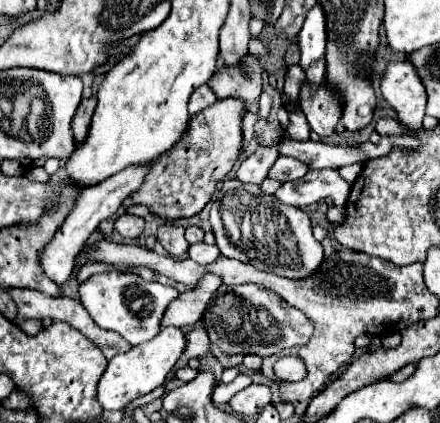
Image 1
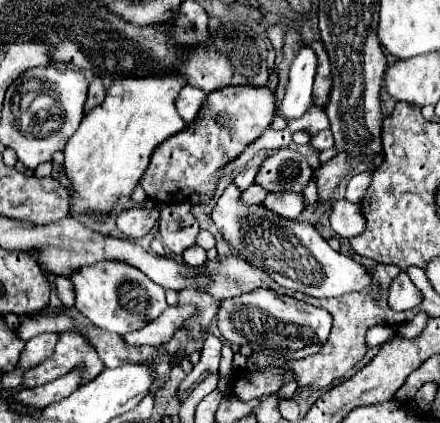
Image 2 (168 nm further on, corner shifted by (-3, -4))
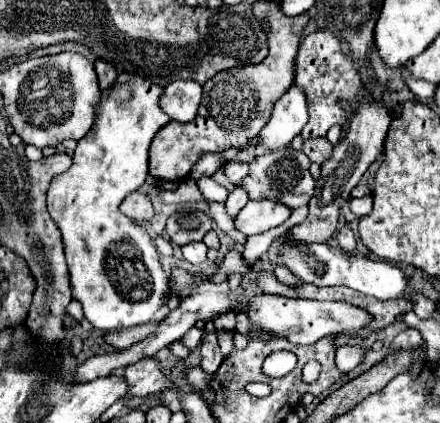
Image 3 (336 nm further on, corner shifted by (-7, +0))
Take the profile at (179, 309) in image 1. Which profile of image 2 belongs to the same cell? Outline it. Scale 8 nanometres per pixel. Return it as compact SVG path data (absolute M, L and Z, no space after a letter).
M192 305L168 307L156 321L148 321L148 325L144 325L144 329L138 329L136 333L128 333L122 339L128 345L162 345L162 343L168 343L174 337L174 333L182 327L182 321L186 321L194 313L196 313L196 309Z

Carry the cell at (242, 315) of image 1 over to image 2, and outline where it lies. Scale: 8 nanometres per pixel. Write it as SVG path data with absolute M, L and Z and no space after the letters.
M254 289L246 295L226 299L220 303L216 325L220 335L232 345L250 345L252 351L268 355L272 359L304 359L314 355L330 335L332 315L326 309L308 305L294 297L270 291Z

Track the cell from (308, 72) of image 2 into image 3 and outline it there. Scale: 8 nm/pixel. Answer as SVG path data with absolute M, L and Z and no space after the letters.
M292 85L274 105L268 125L260 131L262 145L274 149L284 149L290 141L300 135L302 127L308 123L308 101L298 85Z

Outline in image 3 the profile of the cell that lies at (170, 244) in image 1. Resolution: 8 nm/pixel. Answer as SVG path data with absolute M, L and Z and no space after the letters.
M180 209L172 213L166 221L166 233L170 241L176 245L188 245L192 241L202 241L202 237L210 231L210 217L198 209Z

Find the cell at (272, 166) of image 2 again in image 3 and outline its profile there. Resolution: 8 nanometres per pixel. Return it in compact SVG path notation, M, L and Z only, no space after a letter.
M290 145L286 149L270 151L256 157L250 163L250 173L246 181L240 185L248 191L250 199L264 197L270 201L280 201L292 209L300 205L308 205L310 197L314 195L314 177L310 175L310 159L302 151L292 149Z

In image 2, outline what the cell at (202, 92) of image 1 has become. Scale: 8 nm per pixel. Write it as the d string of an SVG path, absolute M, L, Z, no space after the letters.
M184 85L184 89L180 89L176 97L176 109L188 125L192 123L192 119L196 119L196 113L202 107L204 99L206 99L206 93L202 89L196 89L192 85Z

